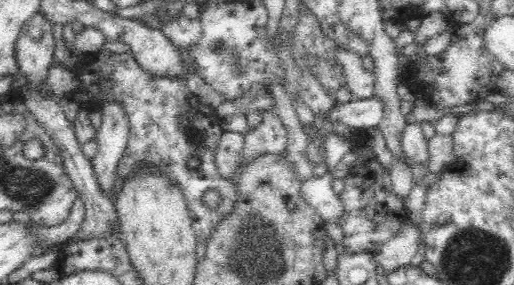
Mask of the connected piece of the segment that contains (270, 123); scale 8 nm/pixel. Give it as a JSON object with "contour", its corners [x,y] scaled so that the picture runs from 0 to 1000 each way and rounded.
{"contour":[[[519,379],[519,386],[512,386],[510,428],[504,442],[479,467],[475,484],[469,596],[488,554],[496,554],[512,533],[529,533],[531,540],[553,533],[558,491],[562,491],[562,467],[535,386]]]}

